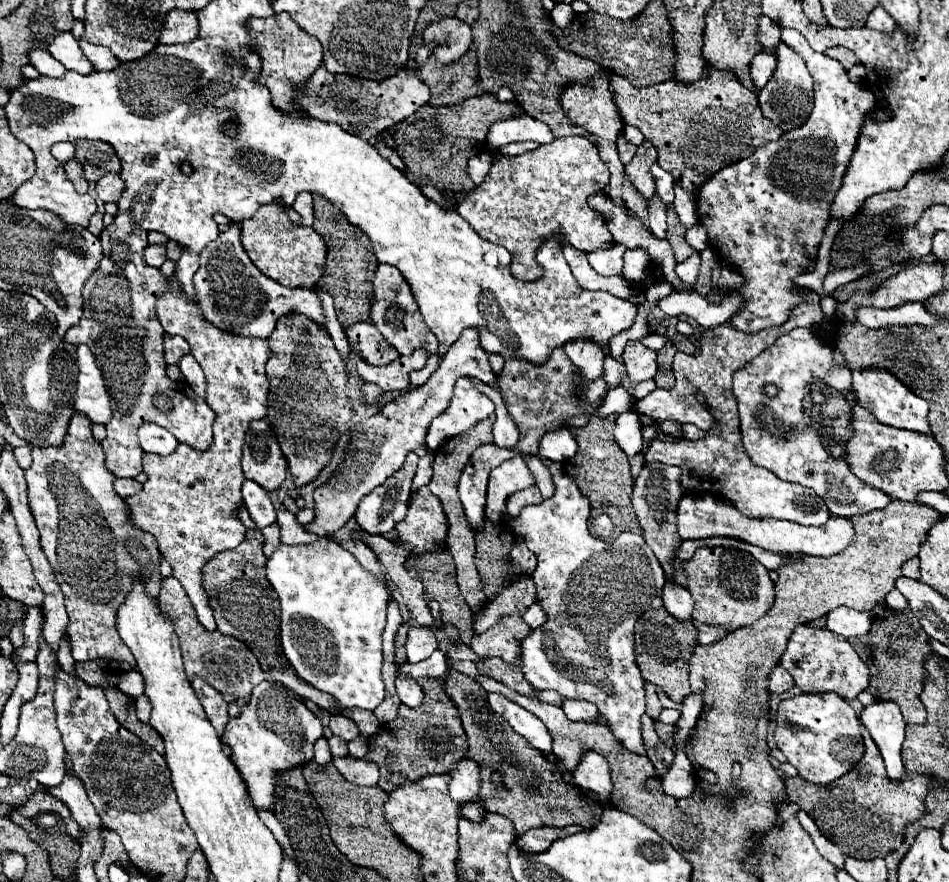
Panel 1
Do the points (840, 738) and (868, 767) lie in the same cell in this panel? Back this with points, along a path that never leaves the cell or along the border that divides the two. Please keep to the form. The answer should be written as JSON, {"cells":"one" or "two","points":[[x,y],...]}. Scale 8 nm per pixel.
{"cells":"two","points":[[829,784],[843,777],[846,773],[852,772],[852,769],[856,767],[864,756],[865,745],[861,732],[862,727]]}

